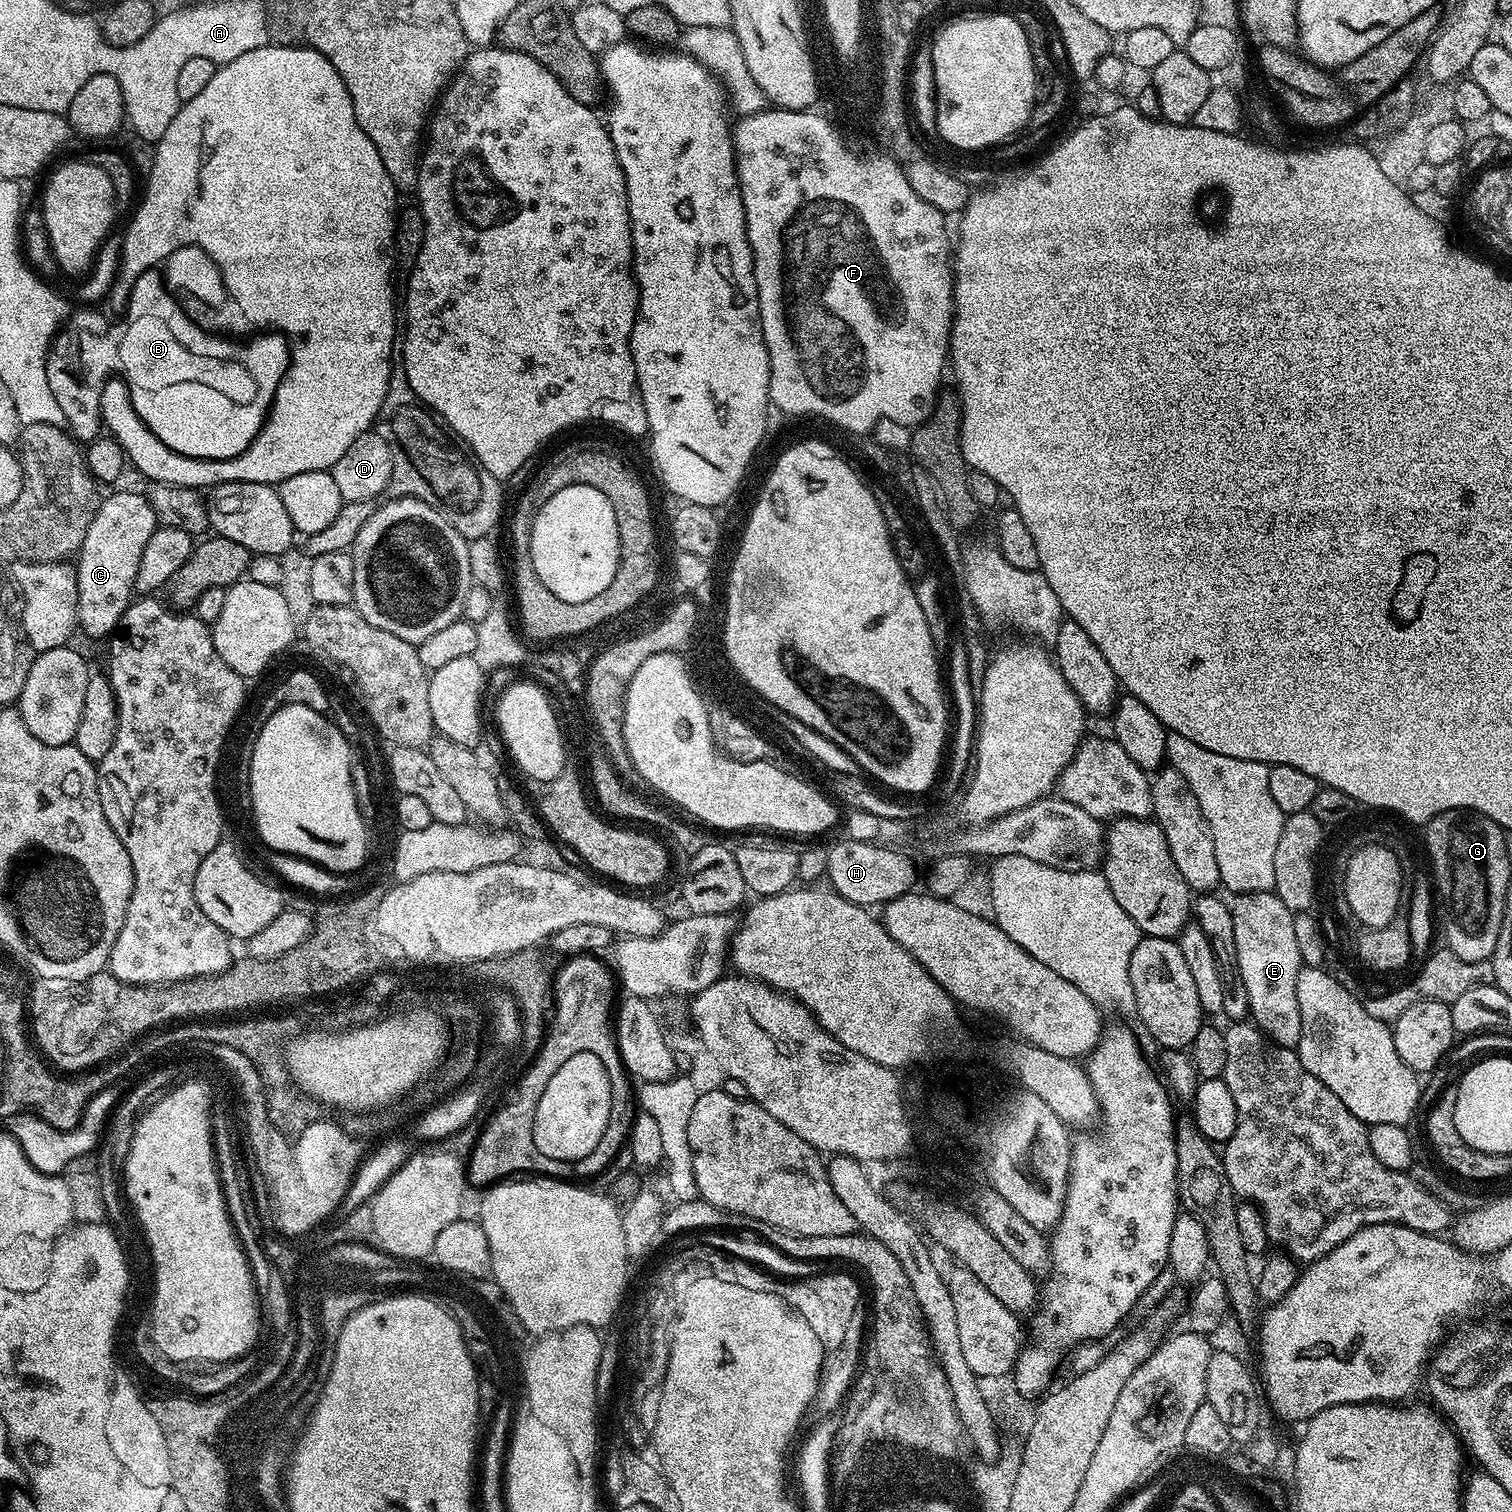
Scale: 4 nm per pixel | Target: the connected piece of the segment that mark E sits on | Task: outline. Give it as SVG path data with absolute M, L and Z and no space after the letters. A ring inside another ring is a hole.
M1275 891L1242 892L1231 901L1234 918L1234 946L1236 947L1236 970L1240 981L1246 986L1248 1011L1257 1028L1283 1048L1295 1049L1302 1034L1302 1014L1298 1014L1298 974L1302 967L1297 939L1294 938L1294 914L1278 898Z

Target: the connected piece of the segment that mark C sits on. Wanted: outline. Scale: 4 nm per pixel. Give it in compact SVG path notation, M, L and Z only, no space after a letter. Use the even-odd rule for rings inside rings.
M116 492L99 501L96 513L90 522L90 530L86 530L86 538L82 538L82 546L74 560L76 585L78 586L78 628L88 636L111 637L116 631L122 614L134 599L138 562L142 562L142 550L155 534L158 521L150 506L147 495L141 492Z

